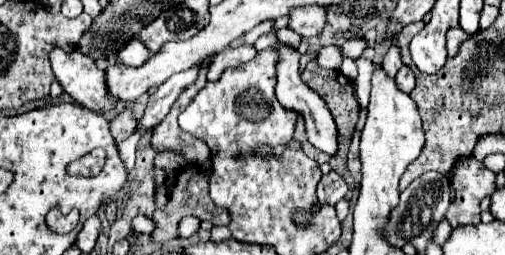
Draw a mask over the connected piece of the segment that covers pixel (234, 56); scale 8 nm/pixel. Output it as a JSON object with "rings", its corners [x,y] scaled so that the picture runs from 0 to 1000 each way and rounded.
{"rings":[[[473,176],[473,184],[442,192],[438,208],[426,216],[422,247],[414,255],[410,310],[430,318],[450,263],[473,263],[473,255],[497,239],[505,216],[509,216],[509,192],[501,192],[501,176]]]}

